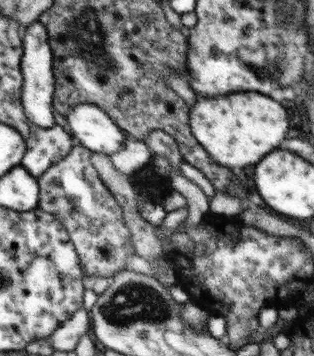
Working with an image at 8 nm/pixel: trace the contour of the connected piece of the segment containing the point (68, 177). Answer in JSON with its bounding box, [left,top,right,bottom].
[37,146,136,279]

